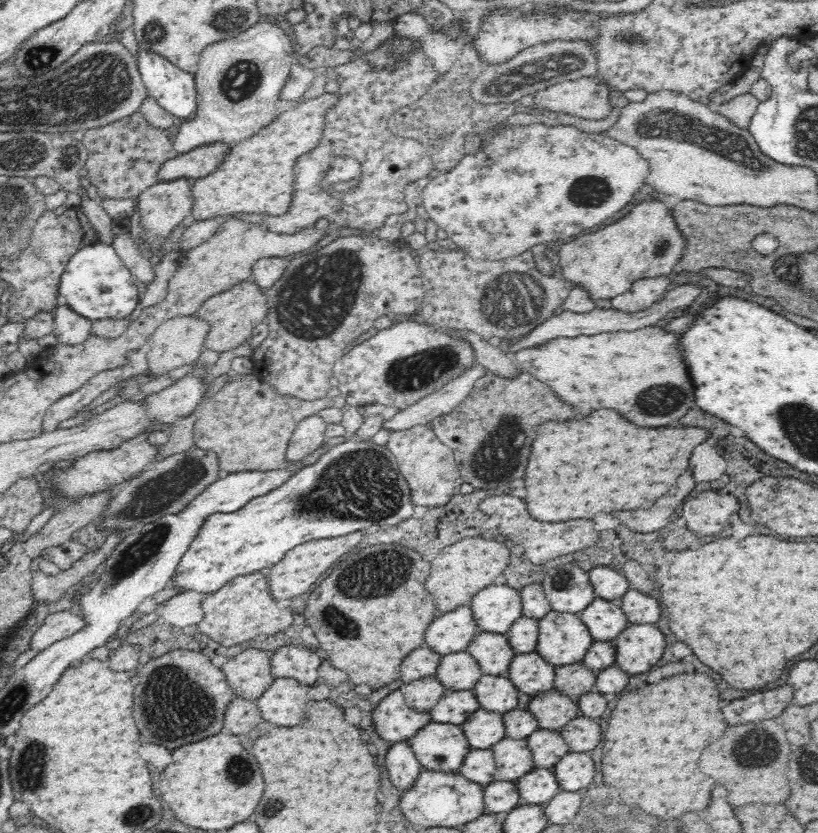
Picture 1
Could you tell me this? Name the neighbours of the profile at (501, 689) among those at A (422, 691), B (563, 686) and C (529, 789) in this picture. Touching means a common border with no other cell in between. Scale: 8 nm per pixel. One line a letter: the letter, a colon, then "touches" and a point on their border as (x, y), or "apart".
A: apart
B: apart
C: apart

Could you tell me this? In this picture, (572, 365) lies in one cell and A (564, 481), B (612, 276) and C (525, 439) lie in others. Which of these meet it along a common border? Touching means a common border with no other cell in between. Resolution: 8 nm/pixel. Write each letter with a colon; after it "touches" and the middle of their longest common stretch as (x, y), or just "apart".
A: touches (627, 419)
B: apart
C: touches (553, 391)

